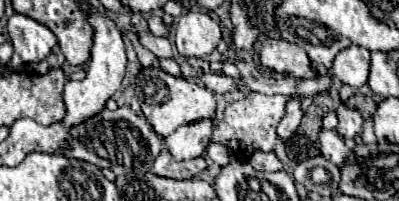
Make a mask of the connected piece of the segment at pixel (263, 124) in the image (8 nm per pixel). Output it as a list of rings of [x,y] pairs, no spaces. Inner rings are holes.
[[[250,93],[246,99],[234,101],[224,111],[224,119],[218,123],[214,131],[214,141],[224,143],[240,159],[248,159],[254,151],[272,151],[276,141],[276,127],[284,115],[284,103],[286,103],[284,95],[262,95],[262,93]]]

